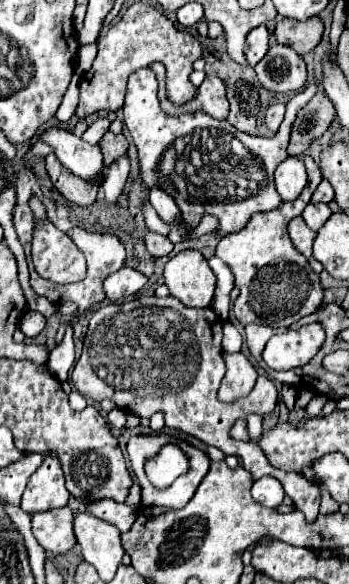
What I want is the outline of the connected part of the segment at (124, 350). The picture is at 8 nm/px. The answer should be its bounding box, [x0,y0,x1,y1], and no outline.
[70,296,320,522]

